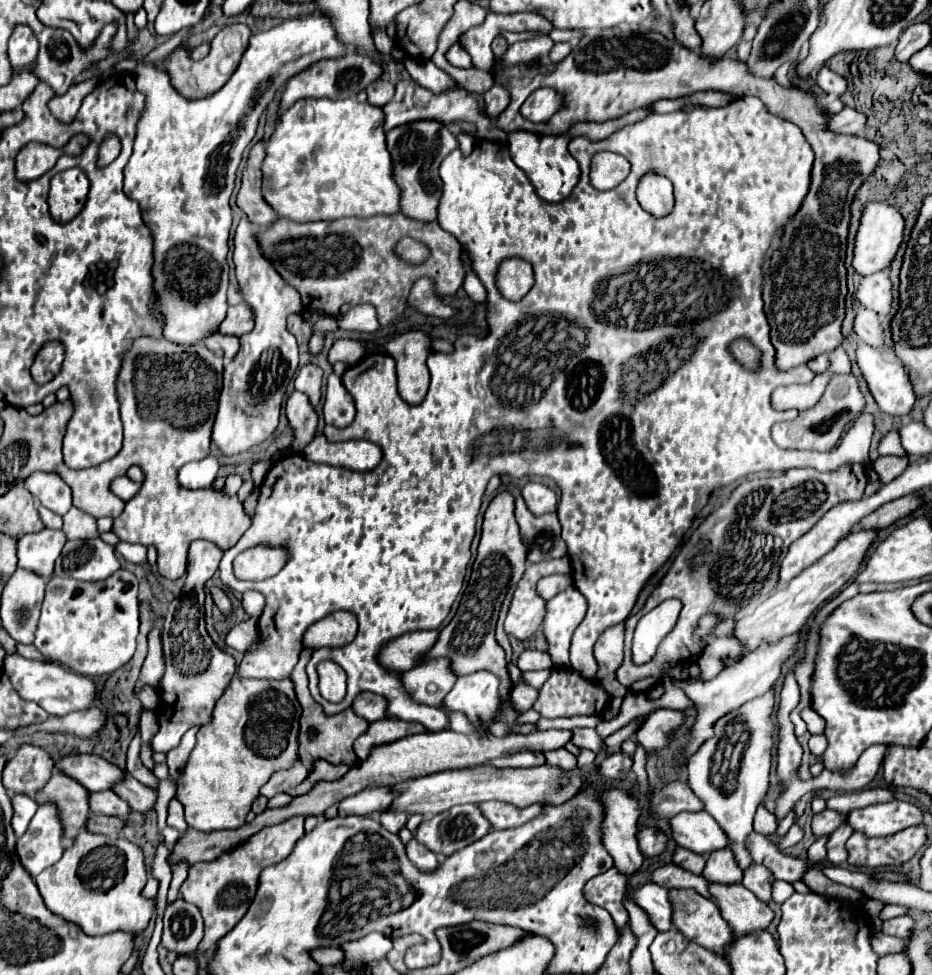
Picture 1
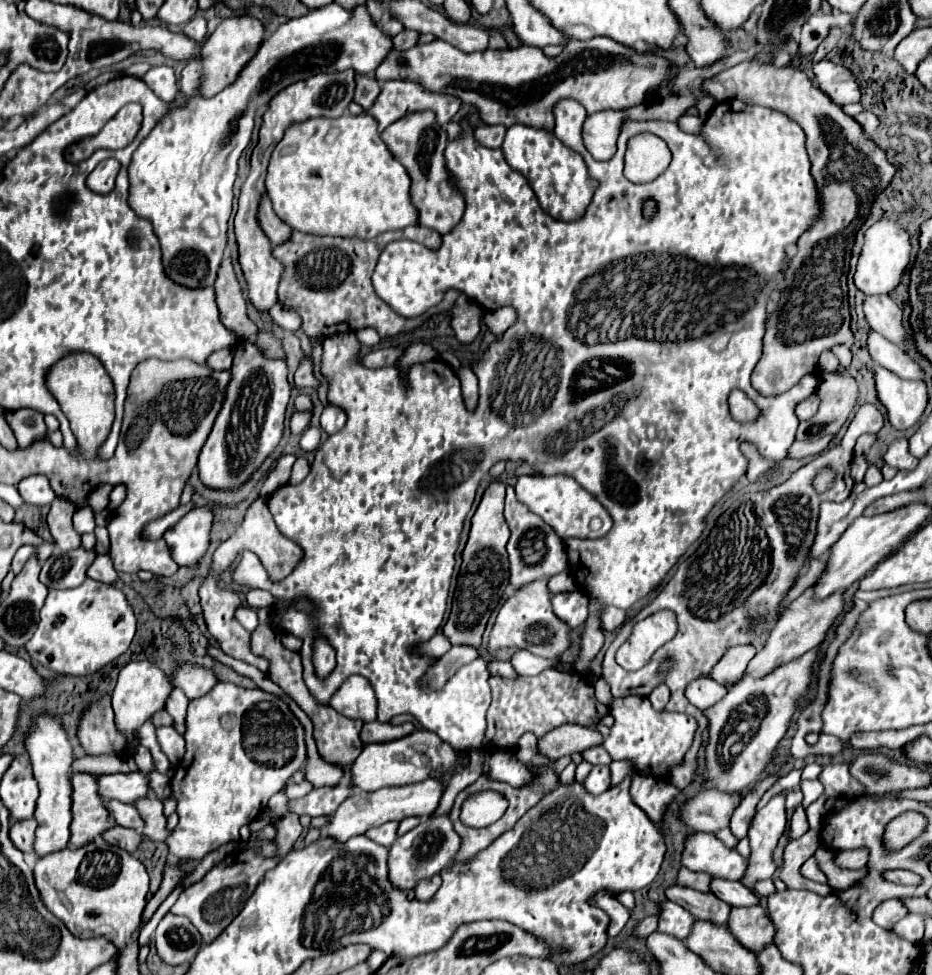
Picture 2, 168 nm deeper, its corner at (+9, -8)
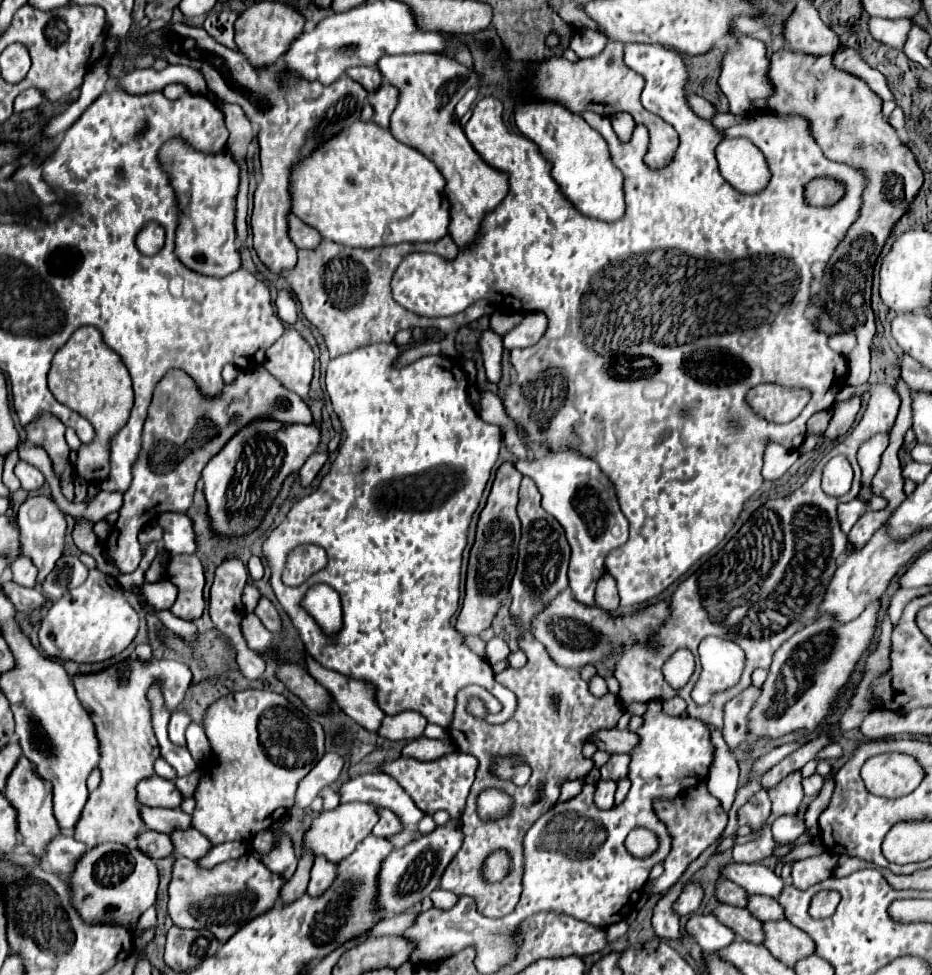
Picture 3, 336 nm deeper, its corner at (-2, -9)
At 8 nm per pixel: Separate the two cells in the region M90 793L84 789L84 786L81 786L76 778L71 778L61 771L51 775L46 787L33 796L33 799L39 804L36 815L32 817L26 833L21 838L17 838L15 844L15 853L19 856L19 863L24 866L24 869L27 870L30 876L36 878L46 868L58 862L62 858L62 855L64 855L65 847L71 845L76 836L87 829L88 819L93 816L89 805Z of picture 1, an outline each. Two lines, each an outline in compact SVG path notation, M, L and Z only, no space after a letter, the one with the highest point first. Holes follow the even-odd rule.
M58 772L51 775L46 787L33 796L37 804L53 802L59 807L64 825L64 845L73 843L76 836L87 829L87 822L93 816L89 805L89 795L76 778Z
M53 802L39 804L26 833L17 838L15 844L19 863L30 876L36 878L62 858L66 847L64 833L59 807L55 807Z

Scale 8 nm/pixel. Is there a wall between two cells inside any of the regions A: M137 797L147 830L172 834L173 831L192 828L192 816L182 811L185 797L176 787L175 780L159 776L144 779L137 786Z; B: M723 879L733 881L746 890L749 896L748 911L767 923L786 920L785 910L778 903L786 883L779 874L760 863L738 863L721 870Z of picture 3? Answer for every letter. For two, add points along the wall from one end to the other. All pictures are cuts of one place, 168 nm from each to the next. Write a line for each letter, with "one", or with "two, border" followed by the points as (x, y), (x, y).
A: two, border (141, 806), (145, 804), (153, 807), (180, 808)
B: two, border (749, 896), (752, 894), (767, 895), (776, 900)

